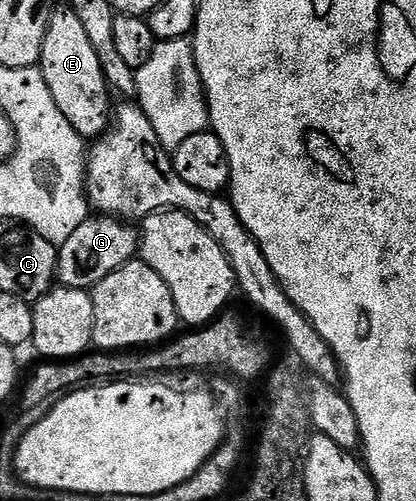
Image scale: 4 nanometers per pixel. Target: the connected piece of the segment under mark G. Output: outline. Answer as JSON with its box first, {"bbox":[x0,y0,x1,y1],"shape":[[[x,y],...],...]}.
{"bbox":[55,216,139,291],"shape":[[[88,216],[85,224],[59,247],[59,263],[55,273],[58,285],[90,291],[109,272],[117,272],[139,253],[139,230],[130,221],[110,216]]]}

